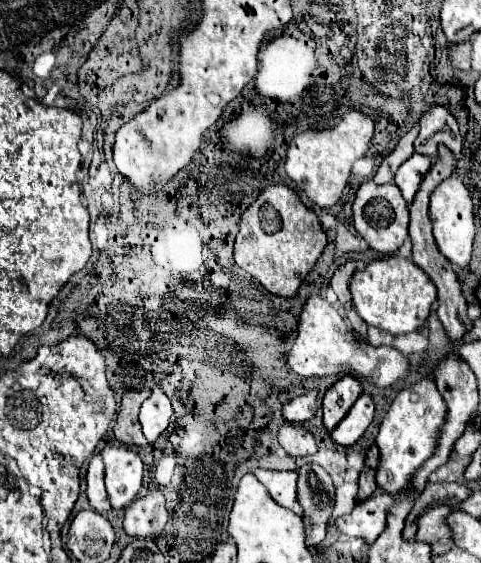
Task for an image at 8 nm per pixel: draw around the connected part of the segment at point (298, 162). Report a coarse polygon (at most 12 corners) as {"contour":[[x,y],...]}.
{"contour":[[349,111],[307,129],[287,149],[287,175],[319,207],[333,207],[373,119]]}

